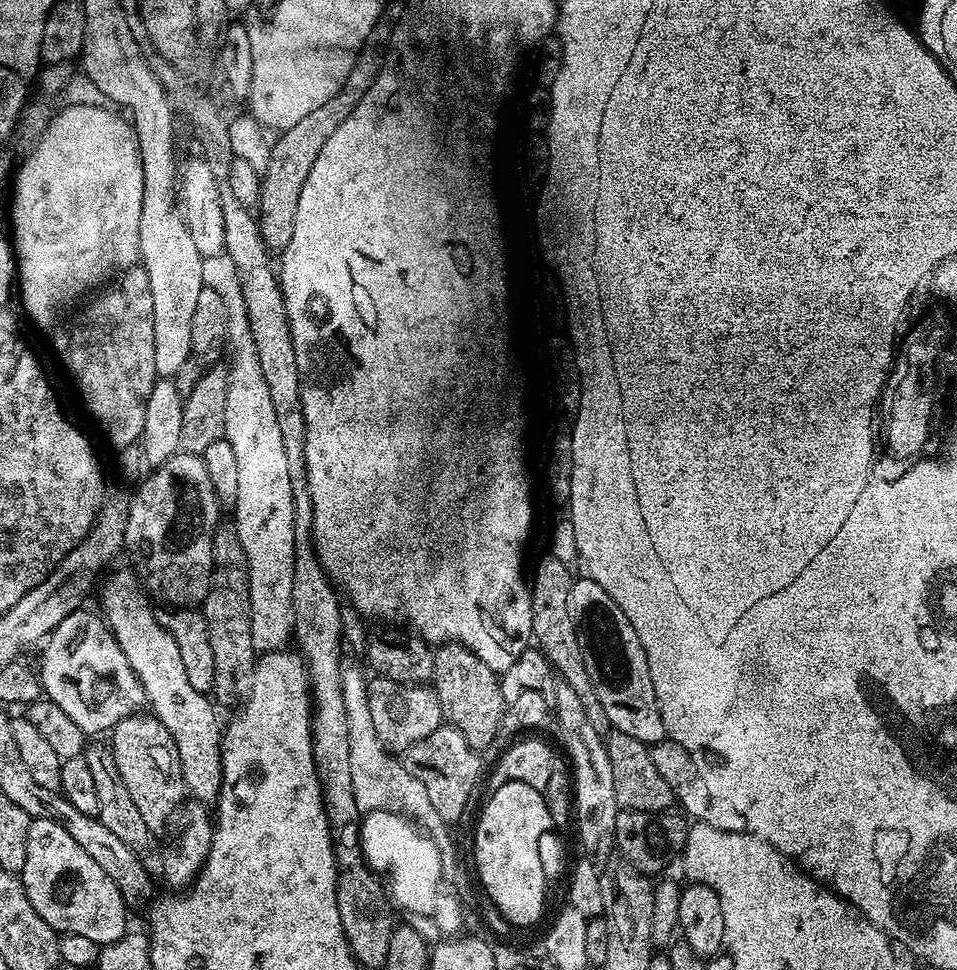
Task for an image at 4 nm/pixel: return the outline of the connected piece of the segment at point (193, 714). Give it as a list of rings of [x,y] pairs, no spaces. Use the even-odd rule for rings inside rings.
[[[131,567],[111,572],[103,577],[98,588],[99,615],[126,656],[130,670],[144,691],[147,711],[170,732],[170,738],[178,750],[187,795],[196,802],[215,801],[226,775],[220,757],[222,724],[216,721],[217,709],[205,693],[196,692],[190,686],[190,678],[186,678],[186,666],[182,666],[182,654],[178,654],[178,644],[157,622],[153,601],[145,592],[140,577]]]

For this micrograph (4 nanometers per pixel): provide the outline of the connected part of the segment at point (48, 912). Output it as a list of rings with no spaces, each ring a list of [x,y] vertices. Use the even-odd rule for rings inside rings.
[[[32,820],[29,823],[26,862],[18,875],[26,890],[26,898],[30,898],[30,906],[38,910],[38,914],[57,934],[82,935],[83,938],[90,938],[97,946],[112,944],[126,935],[129,909],[118,886],[114,886],[106,870],[102,870],[102,866],[98,866],[98,862],[94,862],[94,858],[90,858],[90,854],[86,854],[86,850],[82,850],[82,846],[78,846],[70,834],[66,834],[63,824],[49,820]]]

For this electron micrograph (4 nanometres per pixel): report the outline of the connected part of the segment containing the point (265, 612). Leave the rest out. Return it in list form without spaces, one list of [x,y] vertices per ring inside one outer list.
[[[232,324],[232,340],[226,344],[226,352],[232,355],[232,361],[226,364],[228,370],[228,393],[226,394],[226,430],[224,439],[234,446],[234,454],[238,461],[238,498],[234,505],[236,521],[234,527],[238,540],[242,542],[242,550],[246,550],[246,566],[250,574],[250,638],[254,638],[257,653],[267,654],[279,652],[289,647],[294,636],[294,606],[290,593],[294,586],[294,490],[290,490],[290,474],[286,474],[286,453],[282,446],[282,434],[278,430],[278,421],[274,415],[274,406],[270,402],[270,393],[266,387],[266,378],[262,378],[262,366],[258,363],[258,354],[254,346],[254,334],[244,332],[244,324]]]

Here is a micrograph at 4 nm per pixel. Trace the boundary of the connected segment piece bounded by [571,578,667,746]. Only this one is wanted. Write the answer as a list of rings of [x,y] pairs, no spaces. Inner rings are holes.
[[[577,579],[571,588],[573,609],[577,615],[580,633],[579,645],[583,648],[583,661],[588,665],[601,711],[615,731],[629,734],[653,746],[667,741],[667,732],[661,720],[648,653],[639,641],[630,618],[626,617],[618,602],[602,590],[592,579]]]

